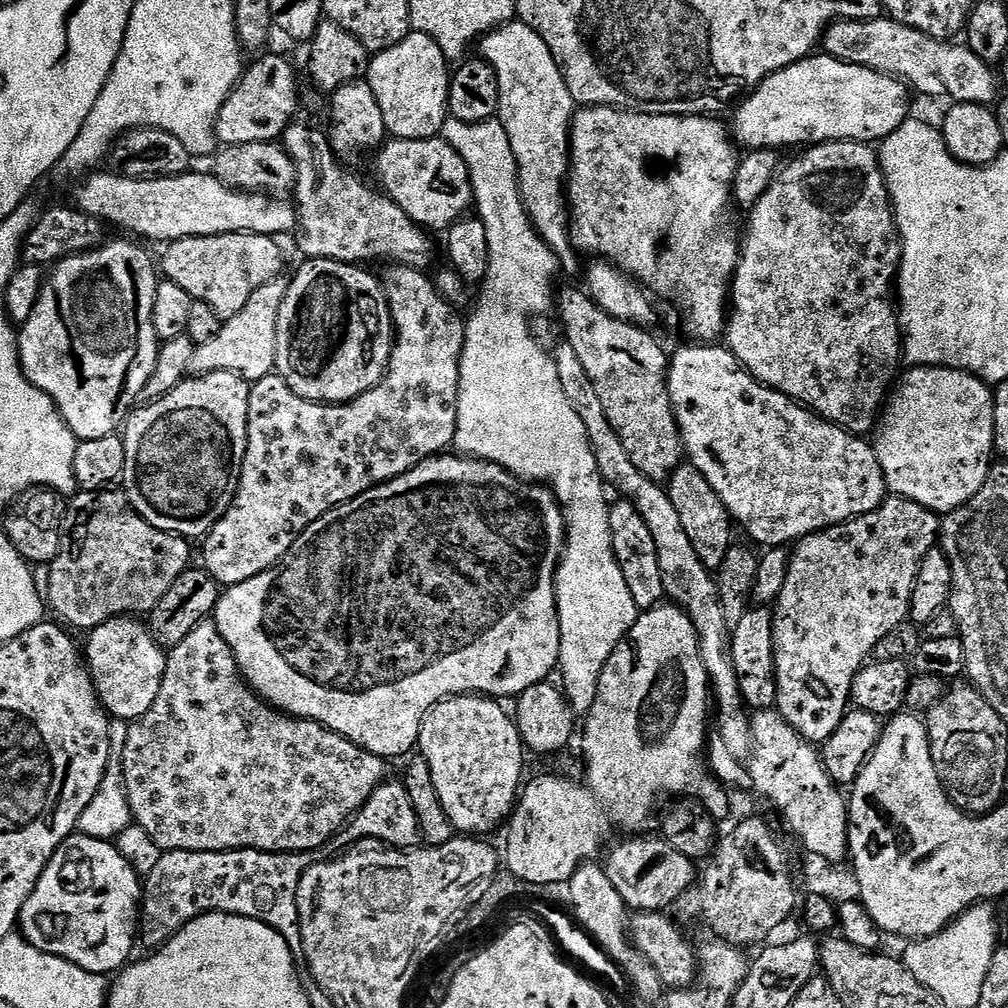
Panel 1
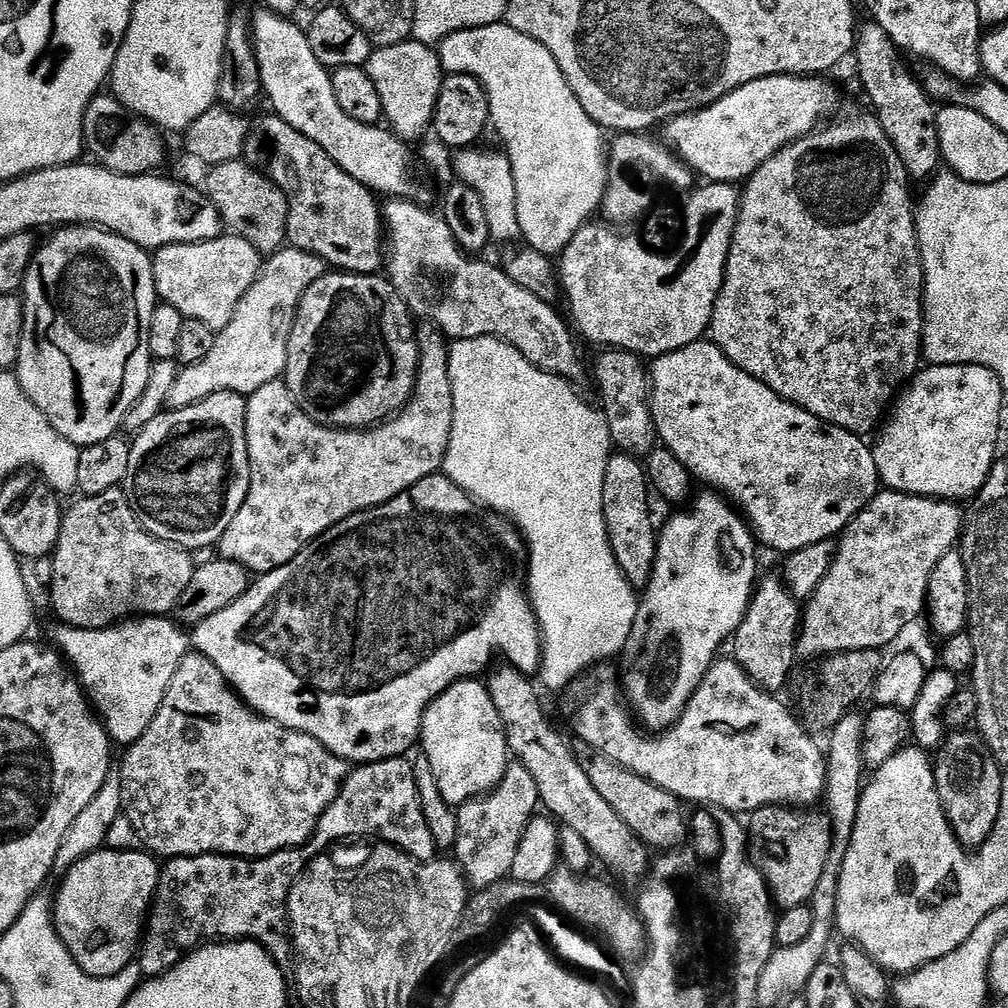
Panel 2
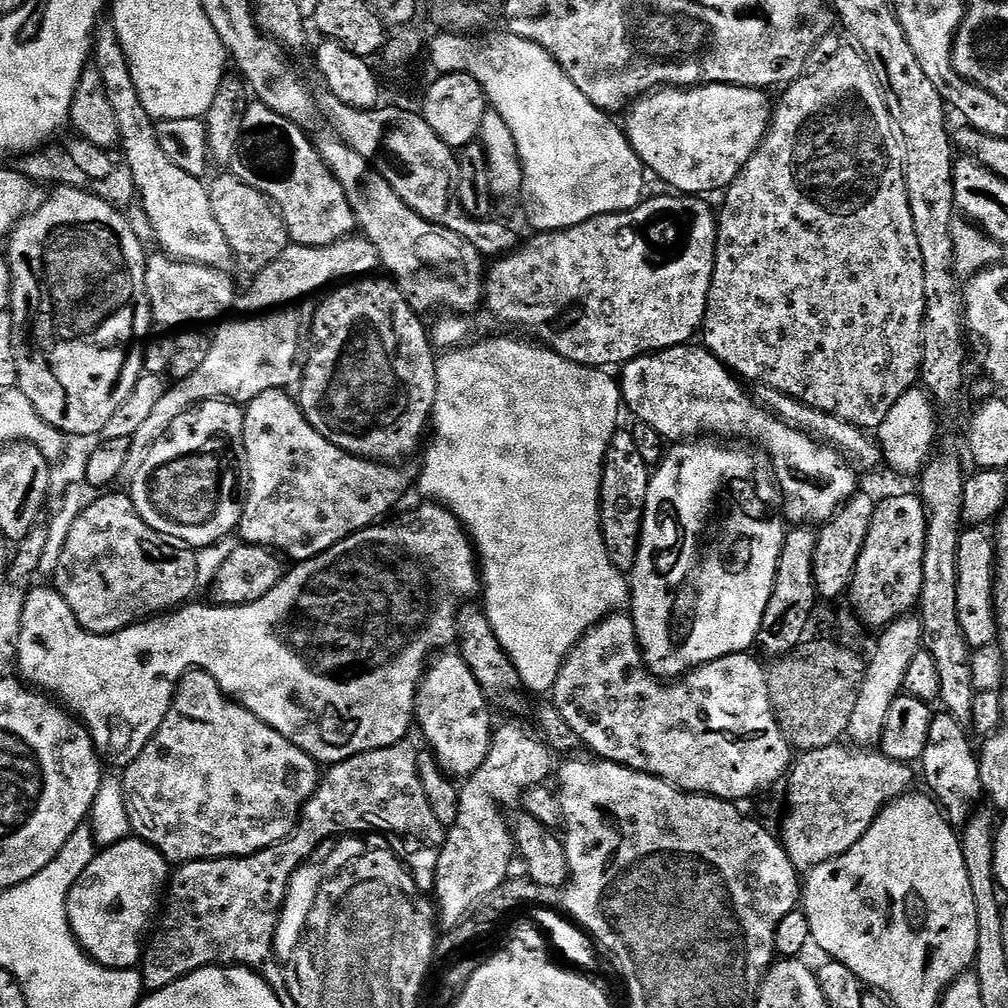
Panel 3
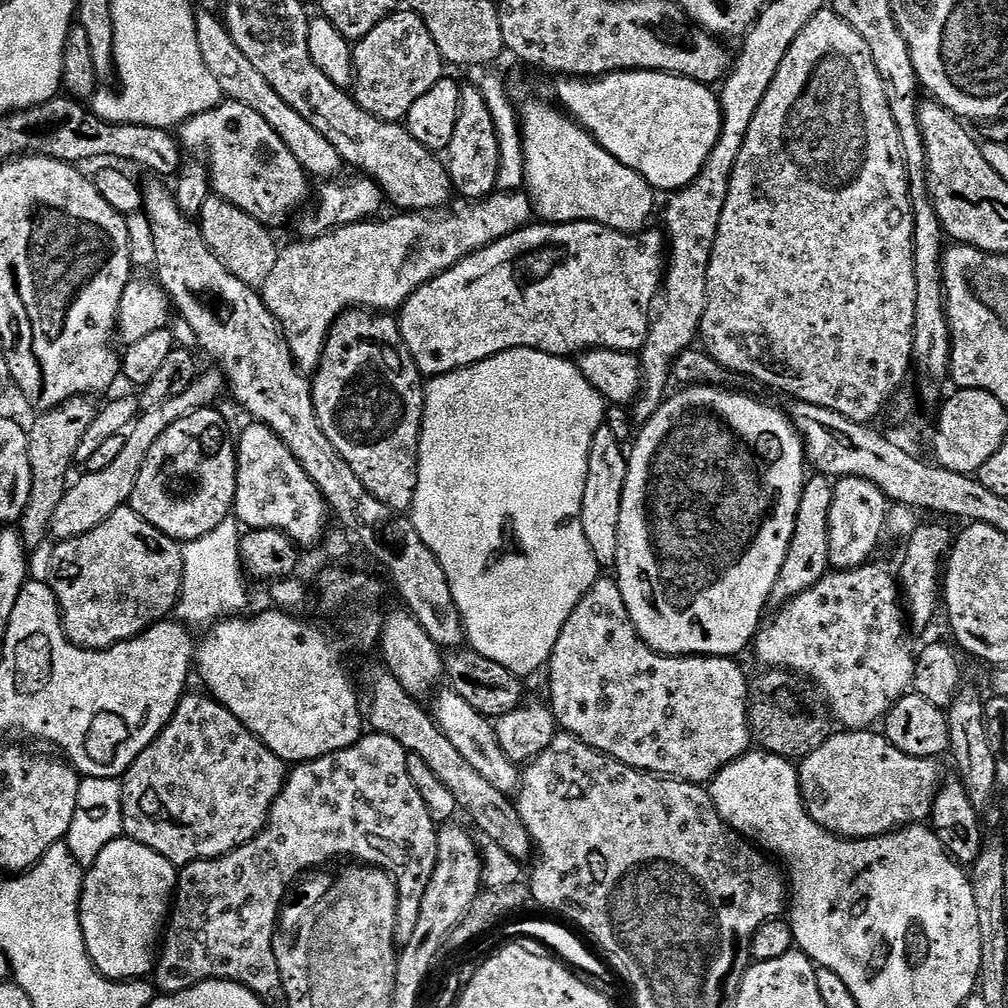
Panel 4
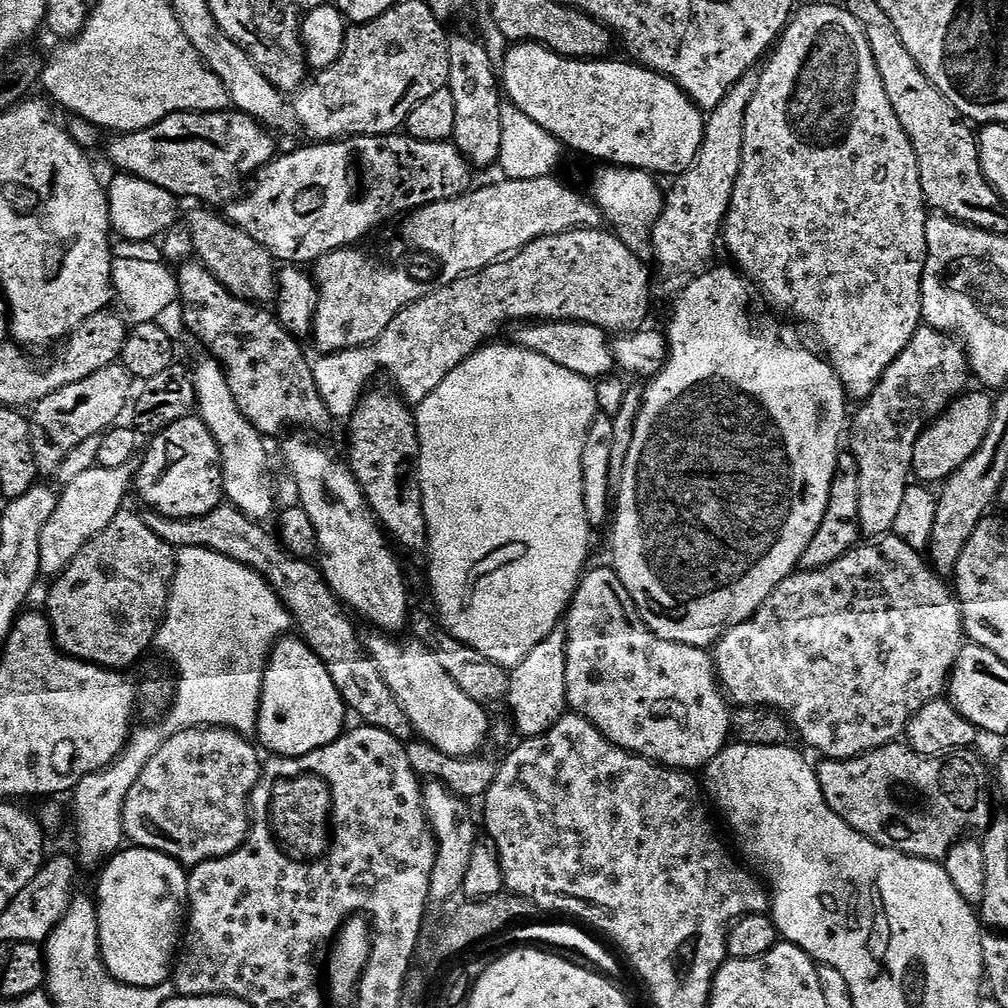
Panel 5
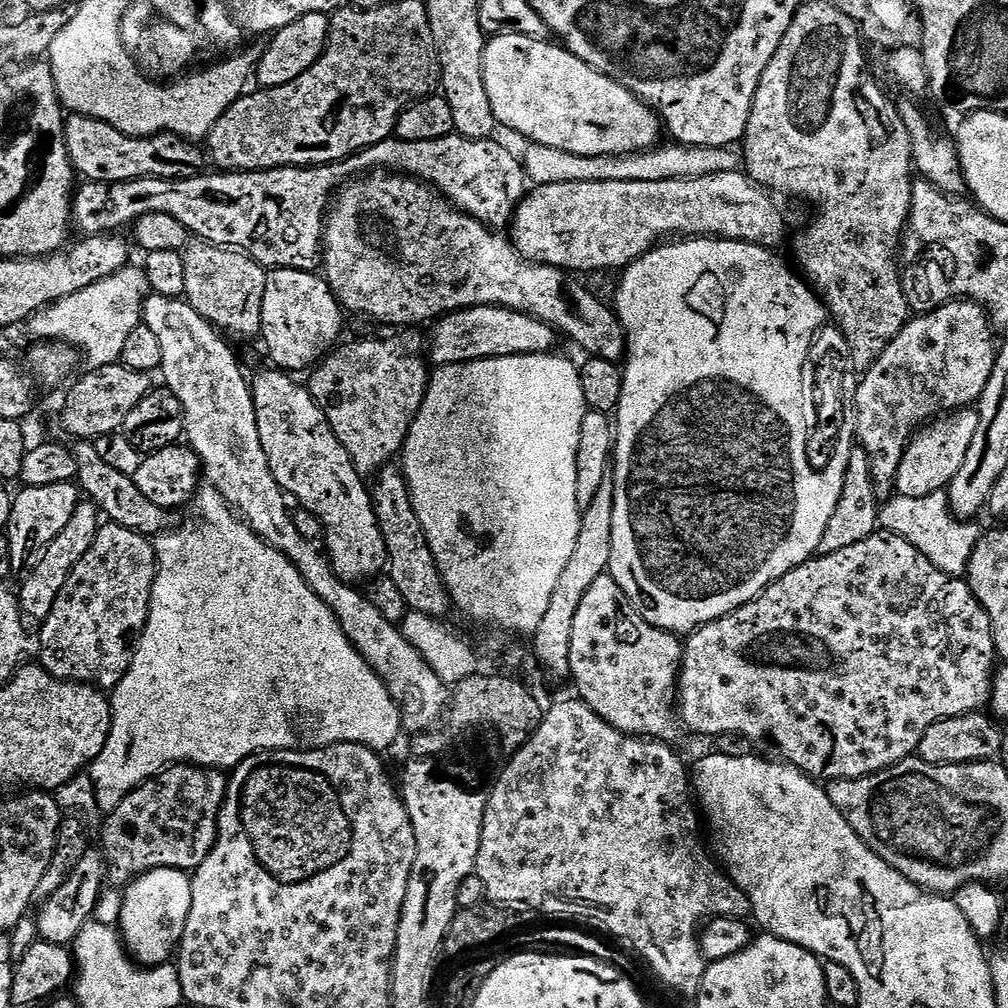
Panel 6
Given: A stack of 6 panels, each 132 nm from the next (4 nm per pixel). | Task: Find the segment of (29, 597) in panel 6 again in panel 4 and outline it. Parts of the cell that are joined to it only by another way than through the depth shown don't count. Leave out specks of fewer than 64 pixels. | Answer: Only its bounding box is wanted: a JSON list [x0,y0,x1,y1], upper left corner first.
[51,370,226,541]

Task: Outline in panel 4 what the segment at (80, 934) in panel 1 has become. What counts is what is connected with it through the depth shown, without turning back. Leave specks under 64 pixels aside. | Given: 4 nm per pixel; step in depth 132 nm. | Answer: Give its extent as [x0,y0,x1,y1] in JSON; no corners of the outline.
[79,840,177,982]

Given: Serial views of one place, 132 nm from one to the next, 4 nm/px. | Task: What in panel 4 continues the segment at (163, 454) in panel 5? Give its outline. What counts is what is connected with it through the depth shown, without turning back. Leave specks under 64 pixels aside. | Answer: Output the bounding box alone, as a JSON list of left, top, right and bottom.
[131,407,236,542]

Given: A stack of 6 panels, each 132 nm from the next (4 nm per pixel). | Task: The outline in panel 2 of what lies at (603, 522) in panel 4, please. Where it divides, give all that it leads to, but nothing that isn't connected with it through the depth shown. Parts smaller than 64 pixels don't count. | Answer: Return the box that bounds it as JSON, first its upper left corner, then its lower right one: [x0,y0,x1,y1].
[602,455,658,590]

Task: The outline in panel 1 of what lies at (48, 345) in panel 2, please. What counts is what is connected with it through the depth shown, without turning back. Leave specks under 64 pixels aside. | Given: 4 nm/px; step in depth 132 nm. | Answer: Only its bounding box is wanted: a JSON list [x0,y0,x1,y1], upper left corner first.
[19,244,162,442]

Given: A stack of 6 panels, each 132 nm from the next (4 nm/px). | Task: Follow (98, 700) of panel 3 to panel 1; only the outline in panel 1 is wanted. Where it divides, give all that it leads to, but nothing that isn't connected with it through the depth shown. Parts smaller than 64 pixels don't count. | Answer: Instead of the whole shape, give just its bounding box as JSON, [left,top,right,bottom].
[86,454,565,757]

